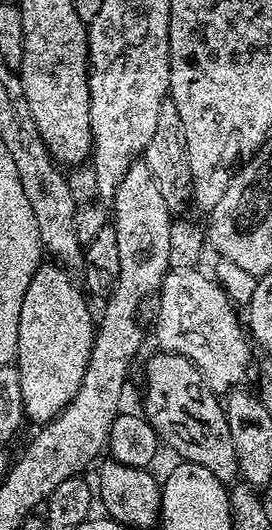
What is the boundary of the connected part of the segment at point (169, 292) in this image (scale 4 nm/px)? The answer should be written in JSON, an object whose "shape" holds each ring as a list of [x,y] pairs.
{"shape":[[[195,268],[168,271],[158,290],[160,301],[156,313],[154,333],[159,344],[158,347],[163,352],[186,357],[202,373],[208,387],[217,395],[224,395],[231,388],[243,384],[240,382],[246,375],[246,367],[250,359],[249,340],[241,318],[239,321],[234,311],[236,309],[232,301],[226,297],[223,289],[216,284],[211,276],[206,277],[199,271]]]}

